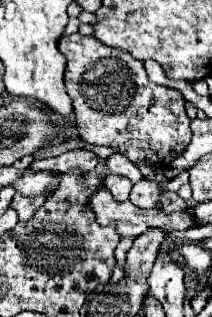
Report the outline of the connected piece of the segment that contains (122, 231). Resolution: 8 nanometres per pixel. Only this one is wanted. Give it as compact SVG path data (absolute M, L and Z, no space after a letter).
M100 186L88 200L86 204L94 216L96 222L100 226L112 226L116 228L116 232L126 238L136 238L138 234L142 234L146 228L150 226L158 226L166 232L172 230L186 230L190 226L196 226L196 220L192 216L188 216L186 212L164 212L164 210L156 210L156 208L138 208L136 204L132 204L130 200L126 202L116 202L106 186Z

